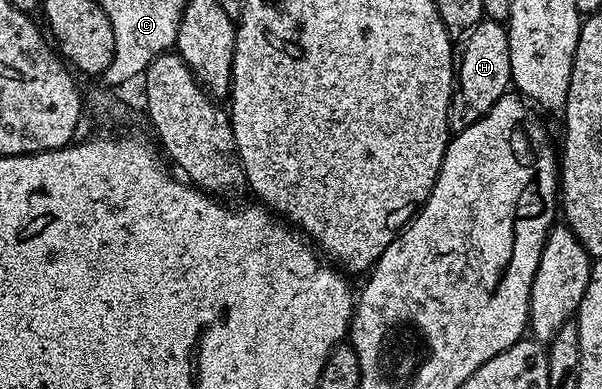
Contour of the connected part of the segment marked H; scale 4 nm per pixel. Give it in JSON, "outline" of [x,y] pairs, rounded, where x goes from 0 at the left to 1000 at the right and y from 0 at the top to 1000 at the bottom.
{"outline":[[[802,49],[794,69],[769,95],[771,126],[762,126],[754,165],[751,270],[744,285],[744,324],[752,342],[774,334],[794,314],[846,234],[850,216],[847,180],[847,108],[842,69],[829,51]]]}

